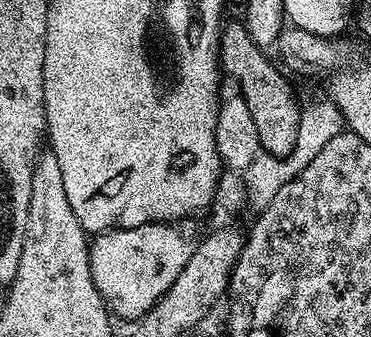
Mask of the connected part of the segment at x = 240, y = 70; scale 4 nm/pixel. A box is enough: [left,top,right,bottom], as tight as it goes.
[218,20,302,157]

